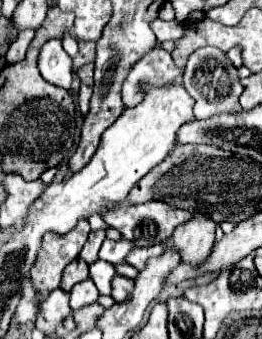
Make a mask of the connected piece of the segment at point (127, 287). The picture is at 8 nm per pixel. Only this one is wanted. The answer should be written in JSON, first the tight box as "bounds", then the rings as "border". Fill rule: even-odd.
{"bounds":[111,275,135,303],"border":[[[115,275],[111,285],[113,285],[113,293],[111,293],[111,297],[113,297],[117,303],[123,303],[125,299],[129,299],[129,295],[133,293],[133,287],[135,287],[135,283],[133,283],[131,279],[121,277],[121,275]]]}

